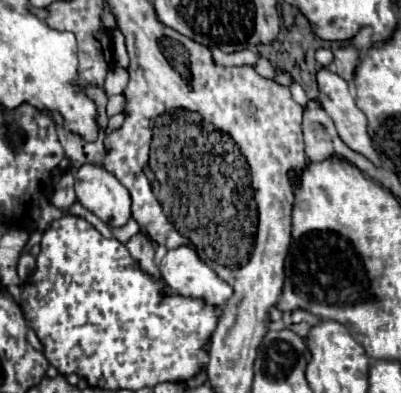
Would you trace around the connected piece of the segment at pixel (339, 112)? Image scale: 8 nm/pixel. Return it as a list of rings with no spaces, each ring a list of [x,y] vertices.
[[[328,66],[318,68],[316,82],[318,82],[318,90],[320,90],[320,104],[326,110],[326,114],[334,120],[336,130],[338,130],[338,136],[342,138],[342,142],[348,148],[352,148],[354,152],[360,152],[362,156],[366,156],[368,160],[372,160],[378,166],[380,164],[378,154],[376,154],[376,150],[372,146],[372,140],[370,140],[370,136],[366,132],[366,116],[356,108],[356,102],[354,102],[354,96],[350,94],[348,82],[344,78],[340,78],[336,72],[332,72]]]

